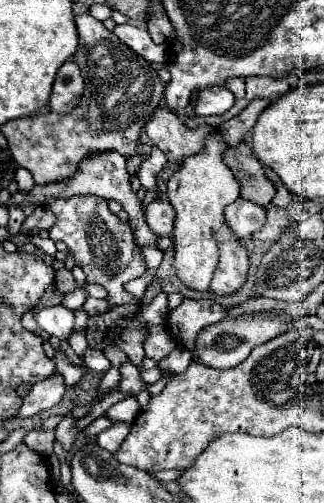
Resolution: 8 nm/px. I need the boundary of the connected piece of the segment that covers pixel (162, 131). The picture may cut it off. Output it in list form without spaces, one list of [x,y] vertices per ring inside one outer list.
[[[158,105],[146,123],[148,139],[168,157],[172,163],[180,163],[188,155],[202,151],[204,139],[214,133],[212,125],[204,125],[198,129],[190,129],[184,119],[168,109],[166,105]]]

